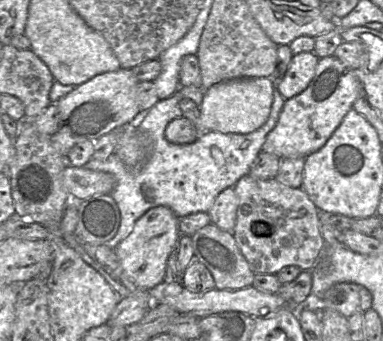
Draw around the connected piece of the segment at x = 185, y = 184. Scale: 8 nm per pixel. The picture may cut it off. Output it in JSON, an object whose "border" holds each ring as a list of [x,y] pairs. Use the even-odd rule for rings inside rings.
{"border":[[[274,82],[273,103],[267,121],[257,130],[249,134],[223,134],[221,132],[204,132],[188,144],[172,144],[165,138],[165,128],[173,119],[180,118],[183,113],[180,101],[183,98],[193,100],[200,108],[204,89],[202,87],[180,87],[170,97],[159,100],[146,112],[141,112],[136,121],[141,132],[148,137],[148,152],[139,168],[129,168],[119,157],[112,153],[106,160],[89,160],[84,168],[106,172],[114,175],[115,187],[109,194],[117,203],[121,221],[115,236],[105,244],[115,249],[119,242],[126,238],[135,222],[149,209],[166,206],[178,217],[211,209],[217,195],[228,187],[234,187],[237,181],[249,174],[253,162],[262,151],[268,133],[276,126],[285,100]],[[148,185],[154,190],[154,199],[147,200],[142,186]]]}

